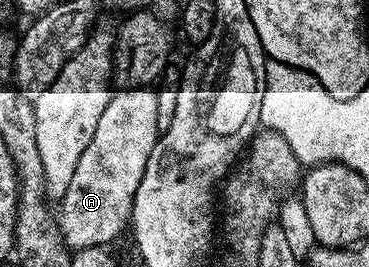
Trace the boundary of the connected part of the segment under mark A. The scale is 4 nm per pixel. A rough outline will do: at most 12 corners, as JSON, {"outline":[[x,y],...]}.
{"outline":[[155,88],[110,97],[58,213],[72,251],[129,228]]}

